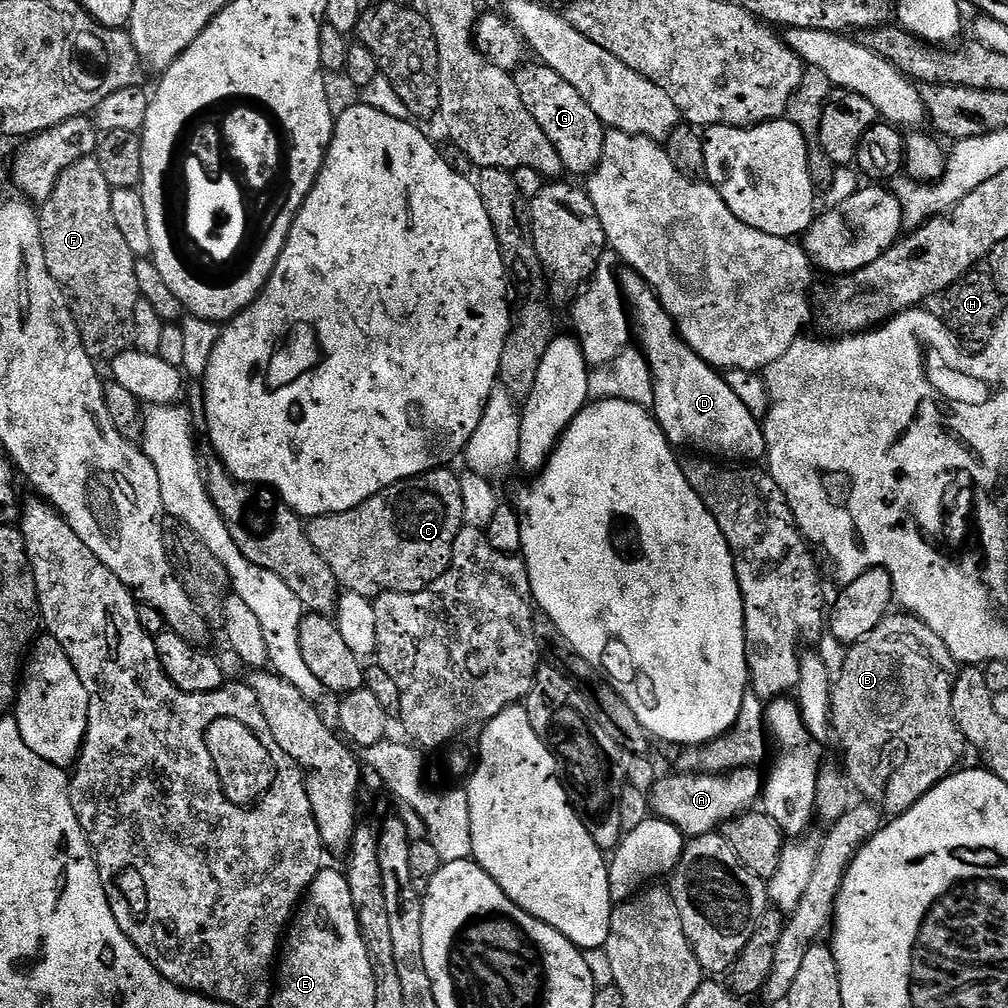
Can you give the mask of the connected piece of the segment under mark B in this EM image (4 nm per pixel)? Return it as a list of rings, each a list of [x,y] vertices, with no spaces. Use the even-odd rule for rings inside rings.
[[[888,614],[875,630],[869,633],[863,640],[857,641],[847,649],[848,657],[840,668],[840,676],[835,677],[832,685],[832,730],[835,739],[840,739],[840,748],[844,751],[843,771],[850,781],[851,787],[861,792],[863,799],[869,804],[875,804],[884,814],[899,814],[910,810],[920,801],[927,792],[938,782],[942,782],[947,776],[951,776],[956,764],[956,740],[958,741],[958,729],[956,719],[952,716],[952,681],[954,679],[953,669],[948,669],[950,657],[942,638],[930,630],[922,621],[917,620],[911,614]]]

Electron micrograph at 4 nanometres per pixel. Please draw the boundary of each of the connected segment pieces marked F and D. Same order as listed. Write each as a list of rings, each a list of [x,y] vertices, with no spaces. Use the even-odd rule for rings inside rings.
[[[95,155],[83,156],[78,162],[62,170],[54,190],[48,199],[43,201],[38,212],[46,266],[54,282],[58,282],[64,295],[71,301],[72,317],[78,326],[78,334],[93,358],[101,358],[100,356],[113,358],[129,347],[133,339],[135,304],[141,300],[135,276],[135,264],[138,258],[130,250],[126,238],[122,238],[118,222],[114,222],[112,190],[113,188],[106,182],[106,174],[102,174],[102,166],[98,166]]]
[[[631,270],[619,273],[618,285],[630,313],[635,339],[636,336],[640,339],[638,347],[648,359],[652,371],[654,398],[650,411],[659,422],[660,429],[668,436],[669,444],[681,444],[688,448],[684,450],[695,450],[728,462],[763,461],[768,447],[761,421],[750,414],[738,394],[726,386],[723,375],[711,364],[707,364],[678,335],[676,321],[661,306],[656,291],[637,272]]]

